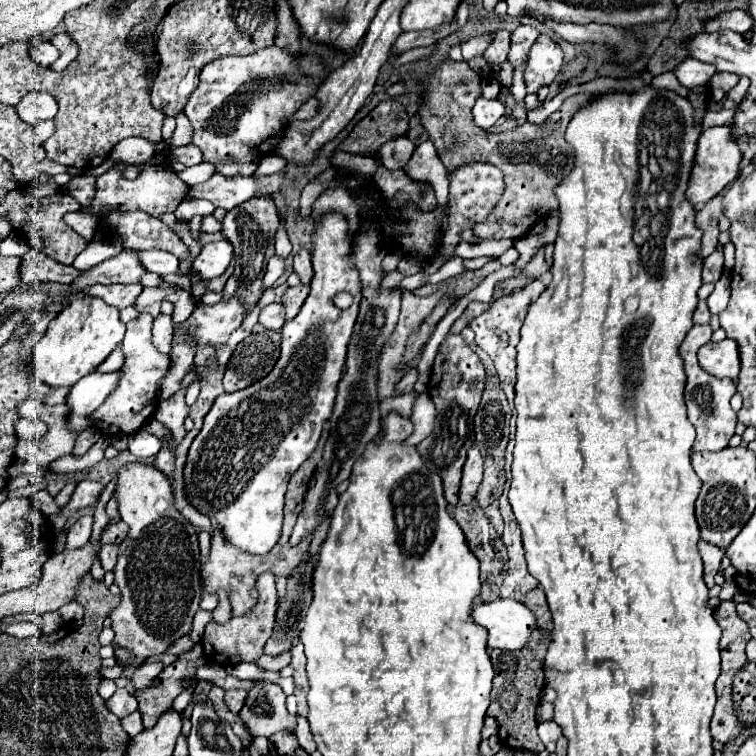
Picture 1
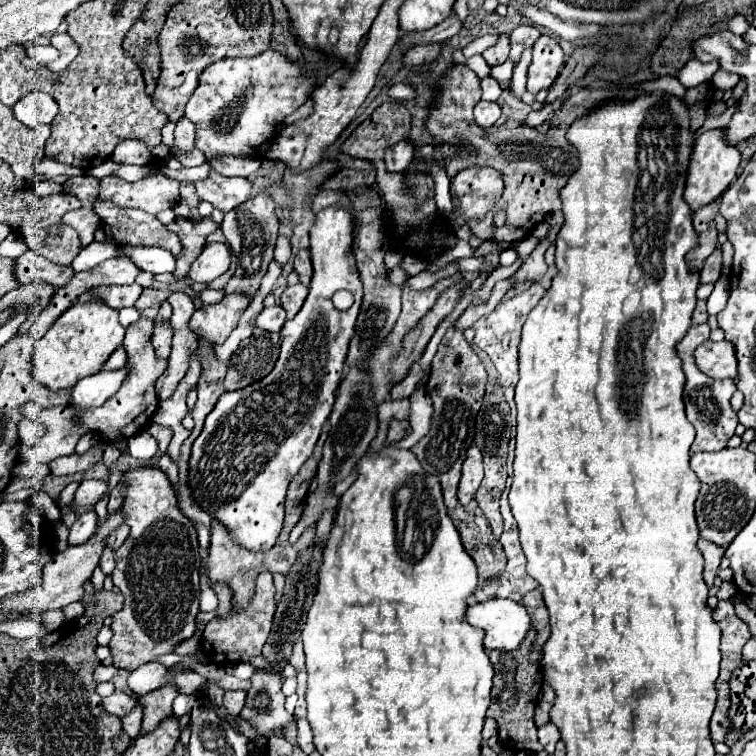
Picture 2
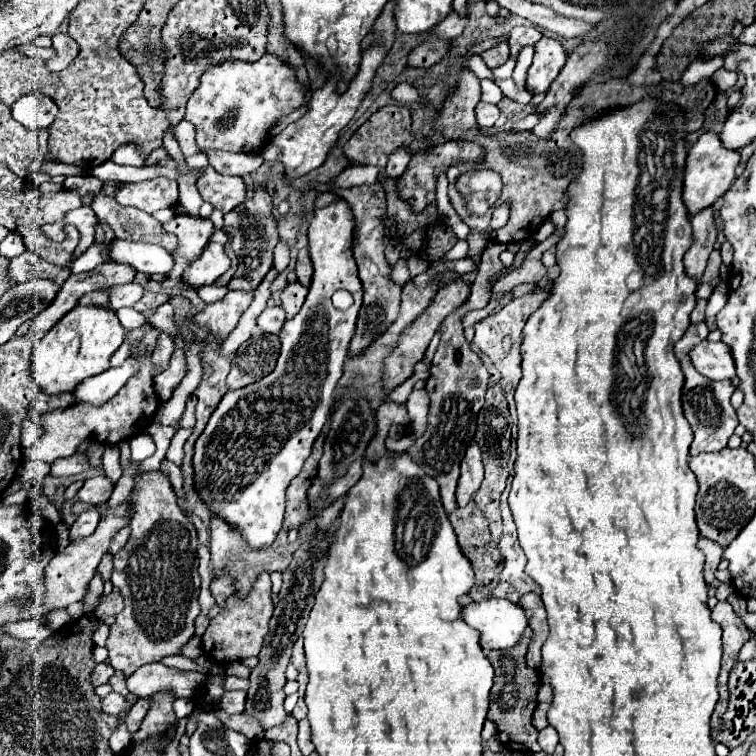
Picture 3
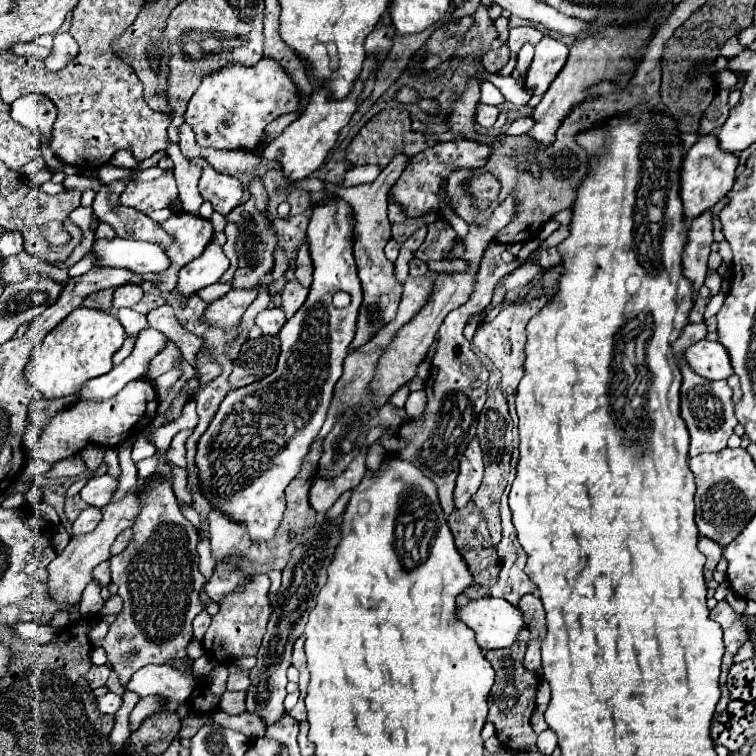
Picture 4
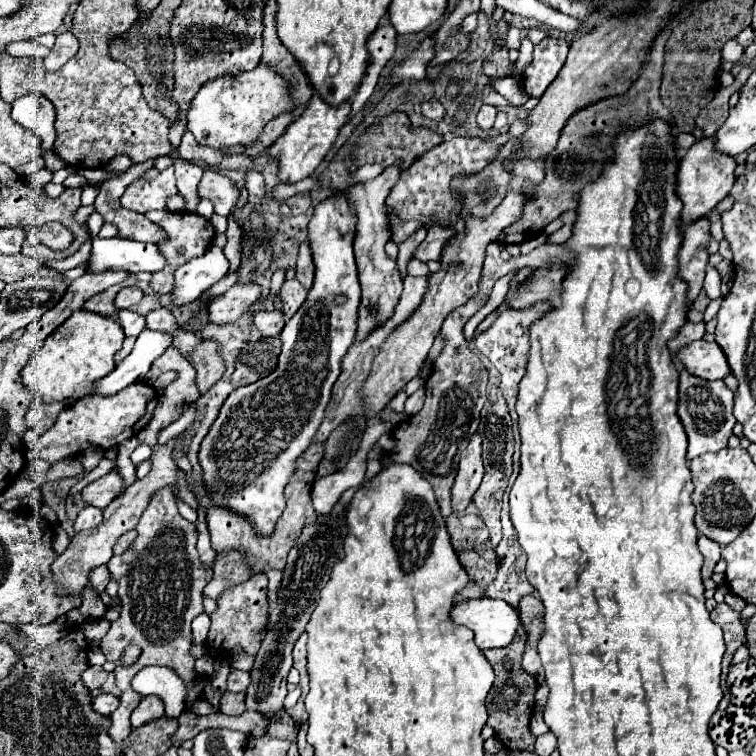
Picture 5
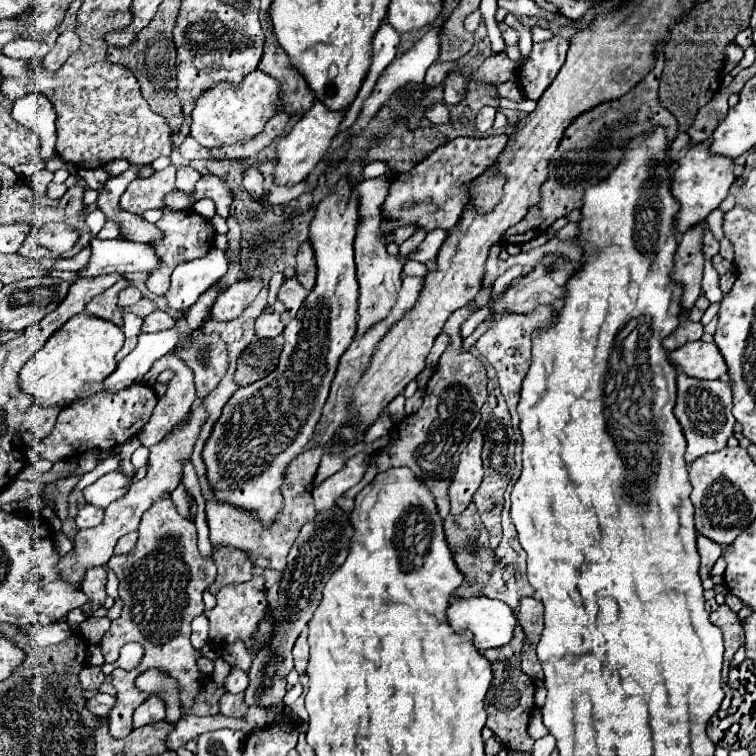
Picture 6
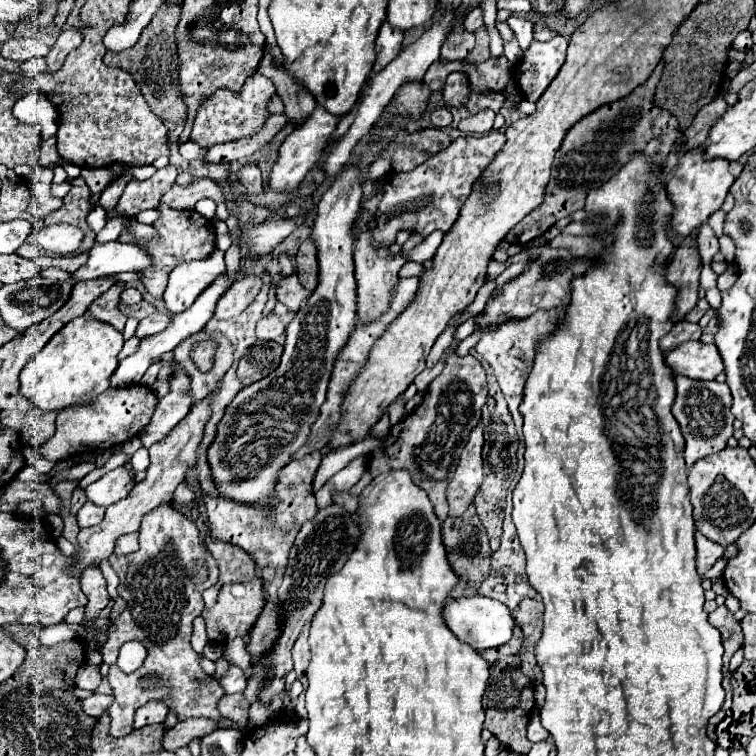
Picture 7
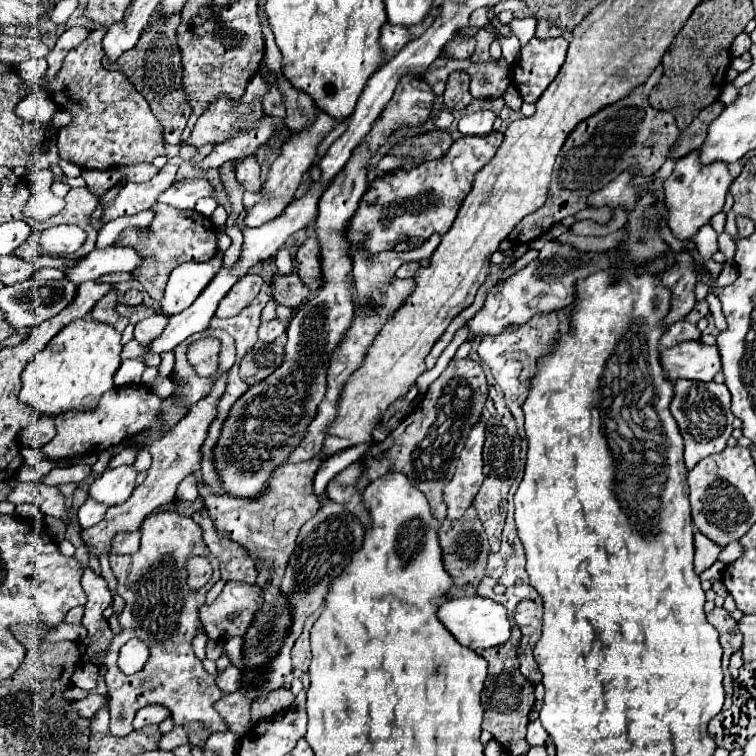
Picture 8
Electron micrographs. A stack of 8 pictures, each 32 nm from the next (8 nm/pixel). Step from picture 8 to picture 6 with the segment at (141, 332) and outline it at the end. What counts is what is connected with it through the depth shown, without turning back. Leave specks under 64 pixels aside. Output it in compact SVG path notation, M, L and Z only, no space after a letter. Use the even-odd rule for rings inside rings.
M154 310L144 318L142 332L158 332L158 330L170 330L174 326L174 318L164 310Z

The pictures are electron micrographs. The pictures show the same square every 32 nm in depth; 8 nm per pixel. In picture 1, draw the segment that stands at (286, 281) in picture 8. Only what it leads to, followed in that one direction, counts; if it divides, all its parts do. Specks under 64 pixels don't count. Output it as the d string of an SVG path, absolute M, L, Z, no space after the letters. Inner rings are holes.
M298 284L298 286L286 290L286 294L282 296L282 304L284 304L284 308L286 308L286 320L292 320L292 318L300 312L300 308L302 308L308 292L310 292L310 290L308 290L308 286L304 286L304 284Z

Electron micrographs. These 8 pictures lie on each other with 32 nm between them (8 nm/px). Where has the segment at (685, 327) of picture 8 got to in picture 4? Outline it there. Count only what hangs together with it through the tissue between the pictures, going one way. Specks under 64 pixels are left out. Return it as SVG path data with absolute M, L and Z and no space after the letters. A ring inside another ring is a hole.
M704 322L688 324L684 328L682 336L672 344L672 352L674 352L678 368L682 370L682 376L684 376L682 388L680 388L680 412L690 430L690 456L698 456L702 452L718 452L718 450L726 448L726 442L732 436L734 426L738 424L738 420L734 418L732 388L728 386L728 382L726 380L712 382L708 378L694 374L694 370L690 370L690 364L684 358L684 350L688 350L688 346L694 342L704 340L706 334L708 334L708 330L706 330Z

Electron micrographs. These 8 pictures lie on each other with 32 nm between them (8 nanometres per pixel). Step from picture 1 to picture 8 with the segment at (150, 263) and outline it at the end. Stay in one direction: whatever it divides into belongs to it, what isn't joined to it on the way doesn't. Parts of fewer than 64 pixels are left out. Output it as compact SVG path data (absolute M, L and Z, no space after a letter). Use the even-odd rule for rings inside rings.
M110 244L106 248L94 248L80 264L76 264L72 270L66 270L66 276L68 280L82 284L112 272L134 272L140 264L142 254L134 252L134 248Z

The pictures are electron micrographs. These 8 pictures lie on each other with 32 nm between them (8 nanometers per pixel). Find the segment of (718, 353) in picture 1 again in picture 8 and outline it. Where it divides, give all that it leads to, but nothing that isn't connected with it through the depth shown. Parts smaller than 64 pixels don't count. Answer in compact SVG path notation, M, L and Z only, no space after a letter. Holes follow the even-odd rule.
M700 340L682 342L674 348L662 350L660 360L670 380L688 378L708 382L722 370L718 348L702 344Z

